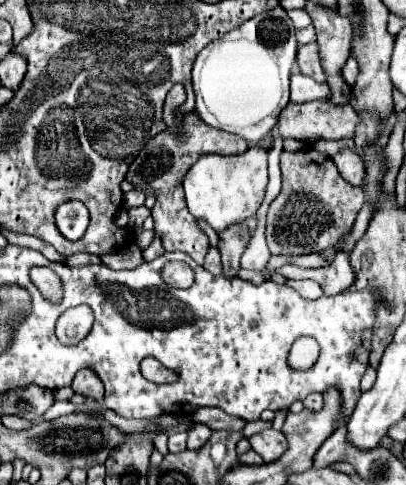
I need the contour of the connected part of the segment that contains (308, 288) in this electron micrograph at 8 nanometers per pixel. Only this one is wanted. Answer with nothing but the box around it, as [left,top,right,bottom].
[287,281,321,299]

